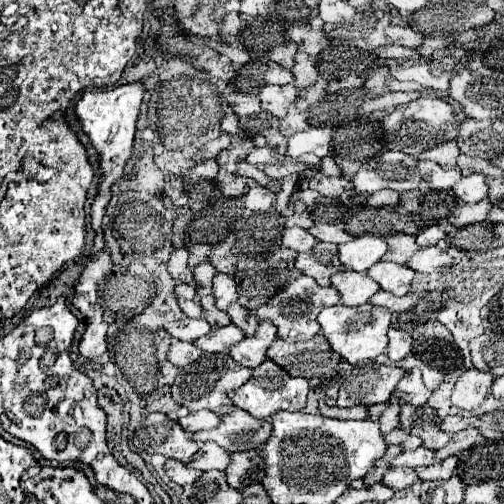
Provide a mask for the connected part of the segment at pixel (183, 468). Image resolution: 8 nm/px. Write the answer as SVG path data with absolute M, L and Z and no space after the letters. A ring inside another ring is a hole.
M168 459L166 465L164 465L164 469L166 469L166 475L174 483L178 483L178 485L192 485L200 477L200 473L202 473L200 469L192 469L186 463L176 461L176 459Z

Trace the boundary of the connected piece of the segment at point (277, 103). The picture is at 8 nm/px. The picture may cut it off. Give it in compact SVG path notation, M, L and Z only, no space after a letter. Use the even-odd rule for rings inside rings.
M264 85L258 99L262 101L262 107L282 119L288 113L288 107L296 101L298 89L294 85Z

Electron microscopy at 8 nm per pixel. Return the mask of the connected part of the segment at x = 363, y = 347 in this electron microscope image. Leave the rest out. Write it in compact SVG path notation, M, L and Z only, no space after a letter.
M334 305L322 309L318 315L318 323L322 327L322 333L326 335L332 351L340 353L342 359L346 359L352 365L358 365L362 361L372 361L388 347L388 329L390 329L392 313L386 307L376 305L360 305L360 307L346 307L346 305Z

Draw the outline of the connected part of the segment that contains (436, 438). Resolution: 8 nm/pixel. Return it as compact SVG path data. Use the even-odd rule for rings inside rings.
M402 403L402 411L400 411L400 427L406 429L412 435L418 435L424 441L424 447L428 449L440 449L444 447L452 435L440 429L440 417L436 415L436 409L426 405L408 405Z

